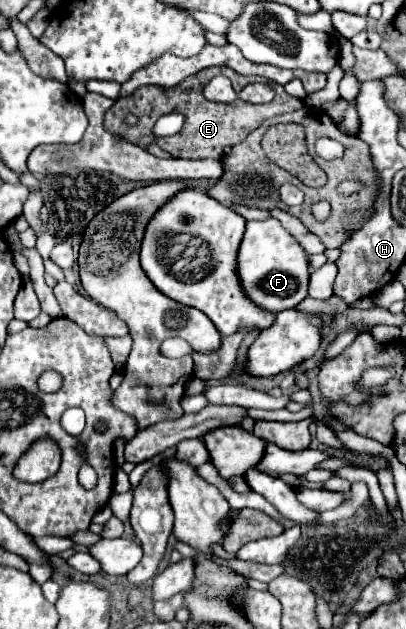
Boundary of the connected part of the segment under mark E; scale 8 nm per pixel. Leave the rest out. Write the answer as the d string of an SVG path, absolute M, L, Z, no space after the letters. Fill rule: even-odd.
M208 67L208 69L202 69L200 73L192 75L192 77L186 77L182 83L178 83L176 87L156 87L156 85L146 85L146 87L140 87L136 89L130 97L126 99L116 99L116 103L112 105L112 109L106 113L106 119L104 119L104 127L114 133L114 135L120 135L140 147L146 147L148 143L158 143L164 151L168 151L174 159L222 159L222 151L224 147L232 147L232 145L238 145L240 141L244 141L244 137L256 129L264 119L268 117L274 117L274 115L282 115L282 113L290 113L290 111L296 111L300 109L304 103L296 97L290 97L278 83L270 83L276 91L274 99L270 103L264 103L264 105L248 105L244 103L242 99L236 99L232 103L214 103L214 101L208 101L204 99L202 95L202 87L216 75L226 75L230 81L232 81L232 87L236 93L242 91L242 87L250 81L256 81L254 77L244 77L244 75L238 75L236 71L228 69L228 67ZM166 113L182 113L186 117L184 121L184 127L178 135L172 135L172 137L160 137L156 139L152 135L152 125L158 117L166 115ZM126 115L136 115L138 117L138 123L132 127L132 125L126 125L124 123L124 117Z

